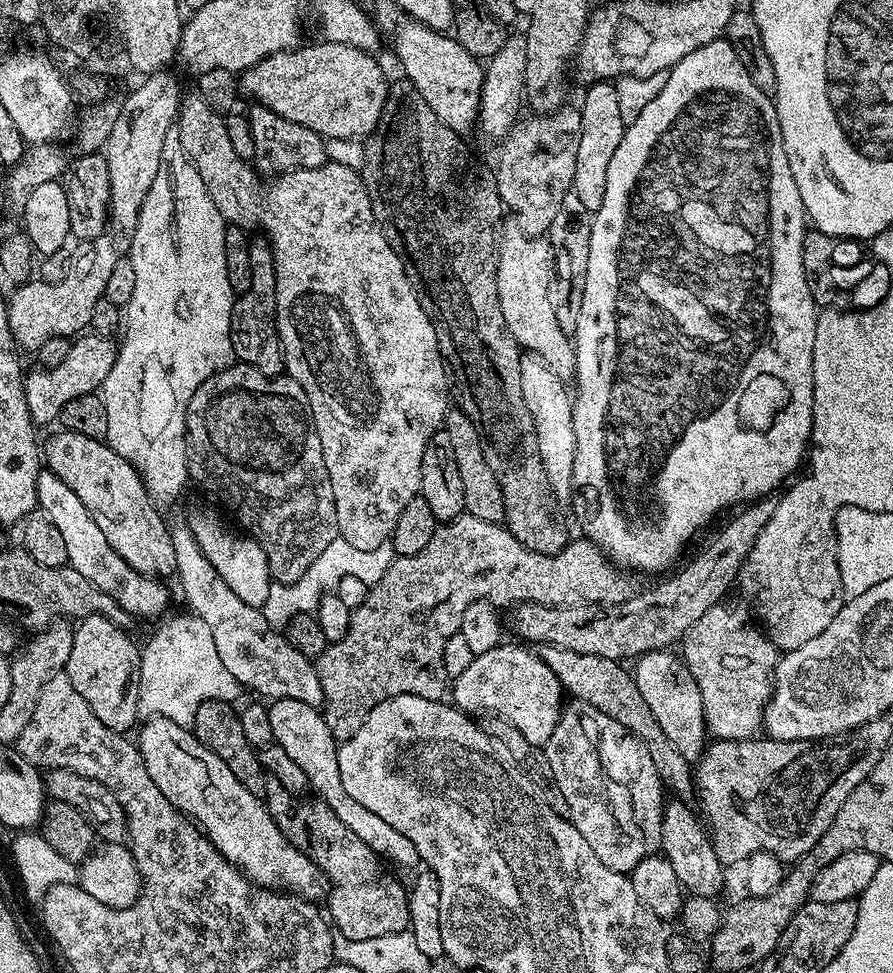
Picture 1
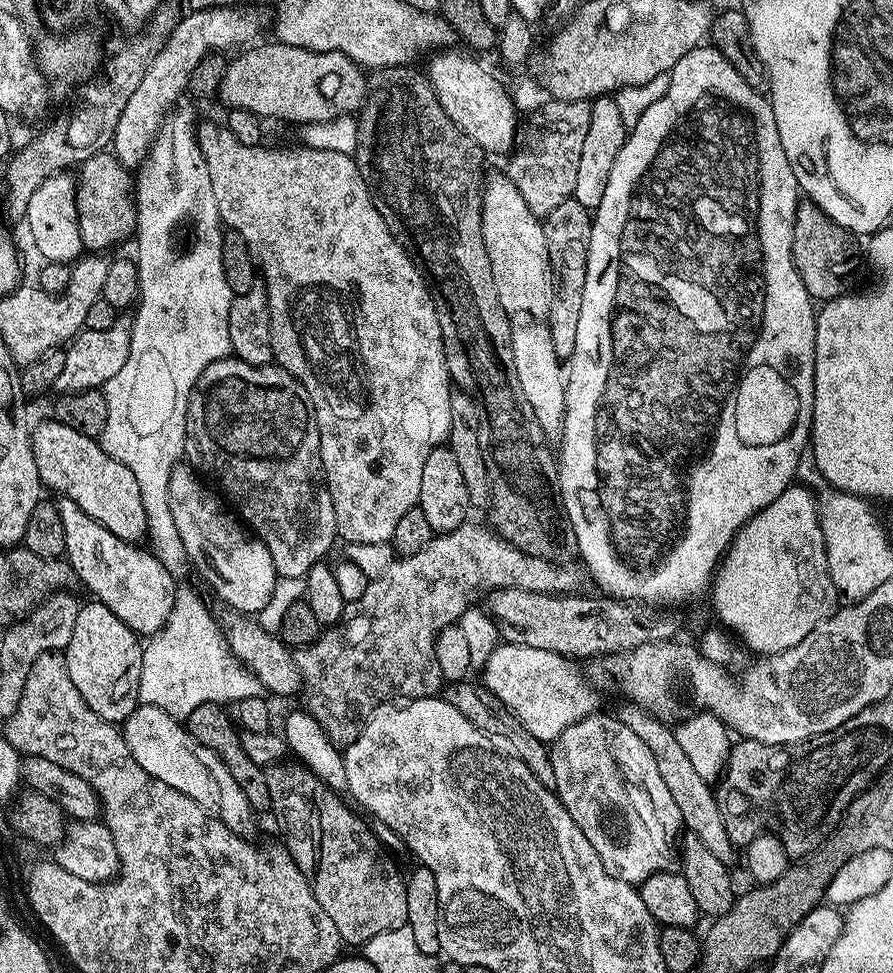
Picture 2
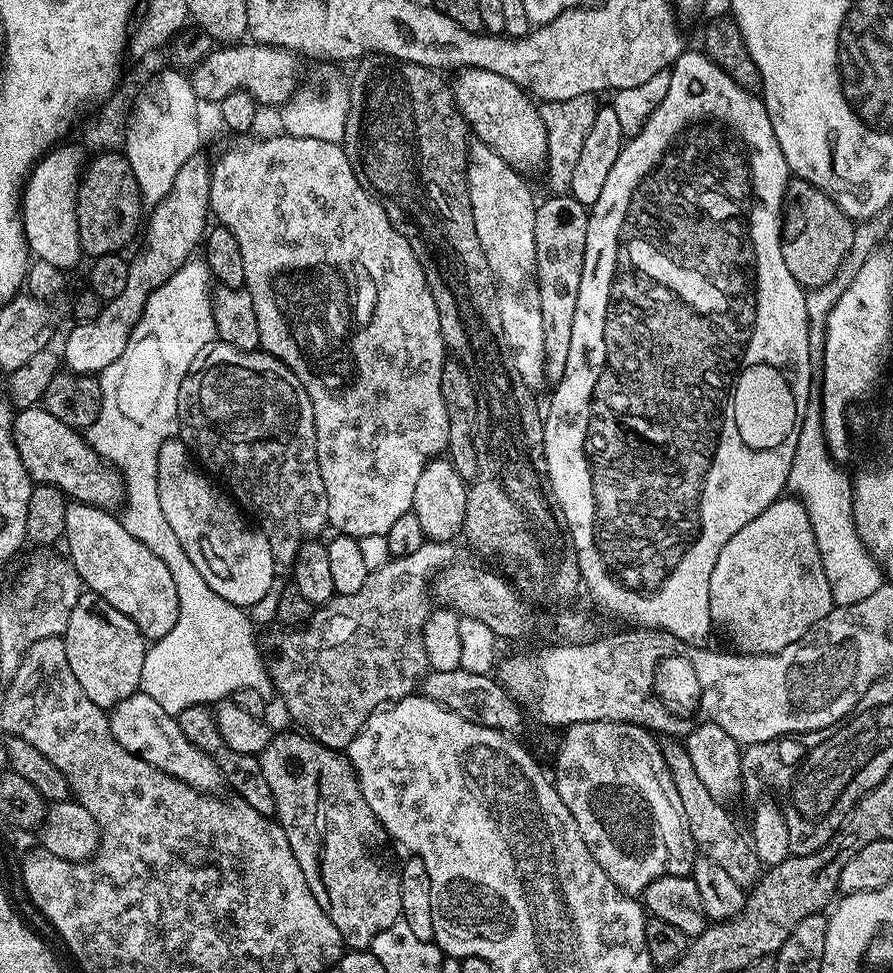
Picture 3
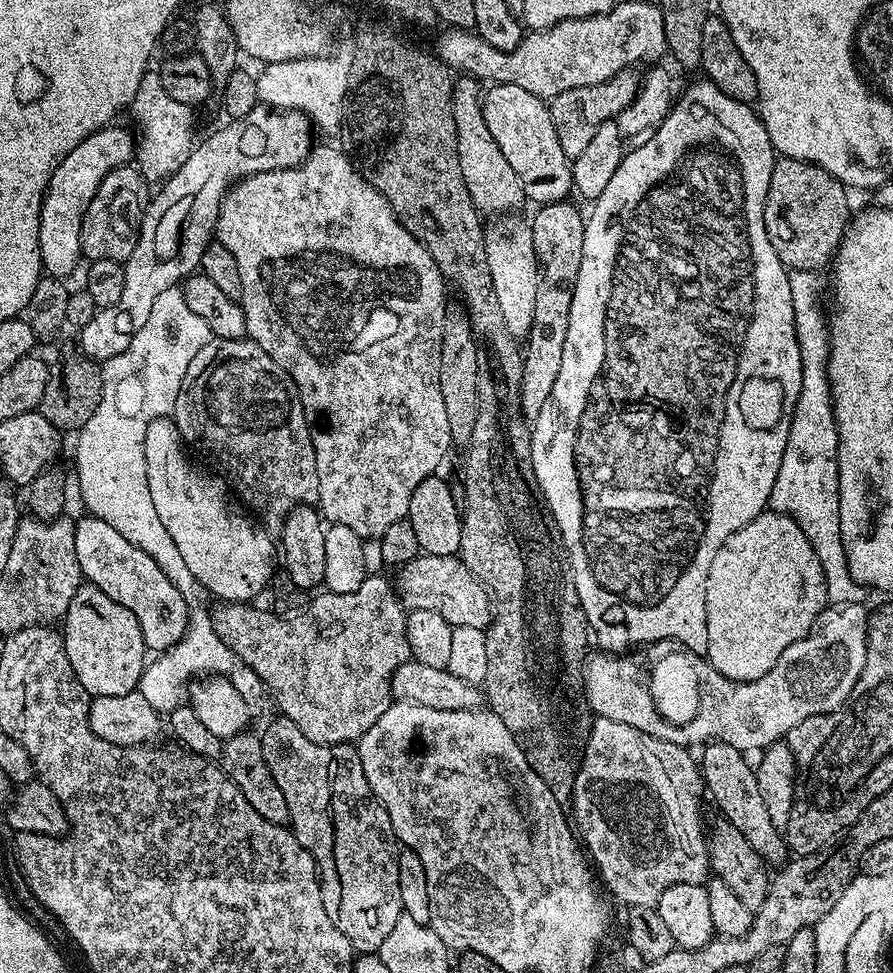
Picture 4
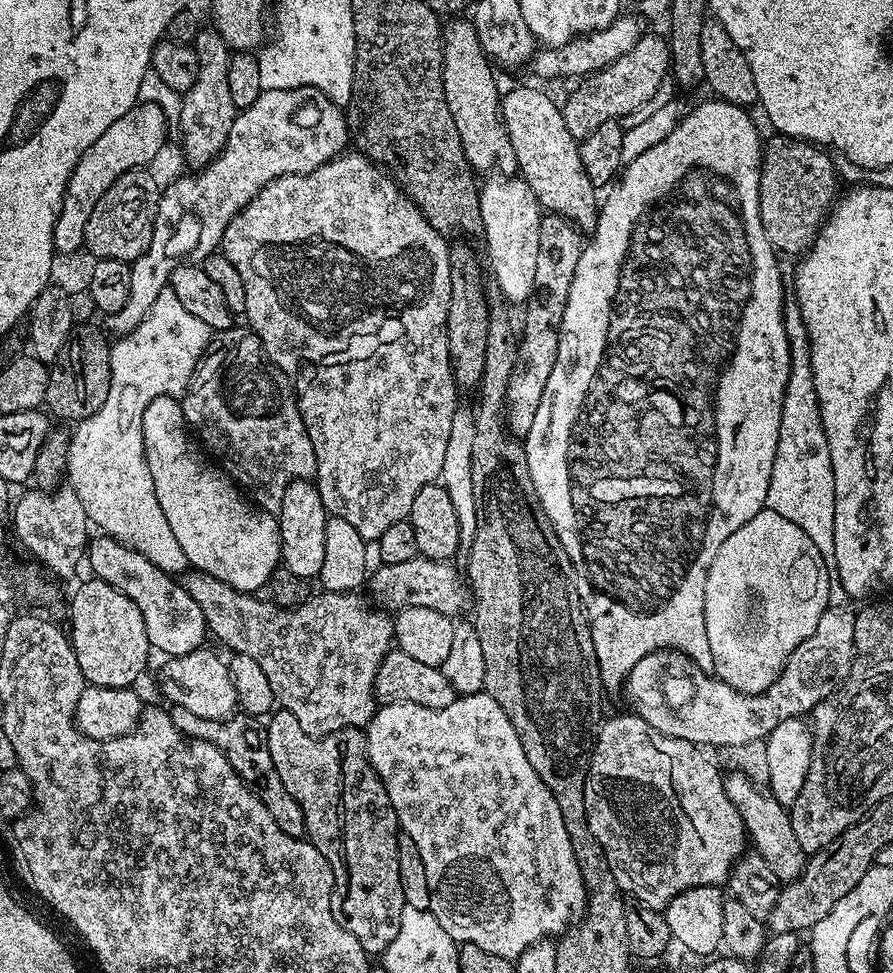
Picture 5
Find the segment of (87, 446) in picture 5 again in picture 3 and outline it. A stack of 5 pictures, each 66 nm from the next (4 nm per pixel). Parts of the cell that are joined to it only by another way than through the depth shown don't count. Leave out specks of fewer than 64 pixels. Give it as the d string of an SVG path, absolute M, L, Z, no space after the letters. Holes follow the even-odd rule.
M199 263L185 264L150 294L142 318L134 326L126 350L122 350L122 358L110 362L110 366L99 373L102 406L98 418L86 430L89 447L101 461L109 460L111 467L124 475L122 492L128 495L128 509L122 513L124 528L134 534L150 554L162 558L166 570L170 570L170 578L174 578L174 590L178 590L178 622L170 634L145 651L140 679L140 688L145 694L154 698L166 714L175 717L195 704L215 705L243 688L258 690L266 702L274 696L265 659L260 658L252 641L249 613L226 602L222 594L214 594L214 590L206 586L206 578L198 574L194 562L190 562L186 550L182 550L182 542L178 542L174 530L170 530L170 522L166 522L166 514L162 514L158 502L158 450L161 441L177 435L180 387L196 361L217 339L208 288L210 273L207 263Z

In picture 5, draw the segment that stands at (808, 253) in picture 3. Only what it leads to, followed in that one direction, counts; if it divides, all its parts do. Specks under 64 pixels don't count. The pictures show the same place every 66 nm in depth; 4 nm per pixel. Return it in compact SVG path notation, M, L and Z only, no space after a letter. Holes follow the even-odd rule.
M773 135L773 140L763 145L760 157L760 197L758 210L762 218L762 230L766 230L766 238L777 253L796 256L807 253L816 243L830 209L837 199L836 168L829 153L823 147L810 144L807 140L793 140L790 136Z

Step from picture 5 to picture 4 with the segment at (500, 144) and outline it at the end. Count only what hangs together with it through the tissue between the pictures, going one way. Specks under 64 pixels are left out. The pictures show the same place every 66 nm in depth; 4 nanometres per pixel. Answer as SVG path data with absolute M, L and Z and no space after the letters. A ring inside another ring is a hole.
M468 74L461 75L452 85L452 109L458 134L458 158L462 162L462 178L466 178L466 186L470 190L470 198L476 203L476 211L481 214L496 211L502 212L500 214L507 213L507 208L516 199L521 199L522 193L519 187L513 186L514 177L510 162L506 162L506 154L502 154L498 142L494 140L494 134L490 134L490 129L486 127L481 81Z

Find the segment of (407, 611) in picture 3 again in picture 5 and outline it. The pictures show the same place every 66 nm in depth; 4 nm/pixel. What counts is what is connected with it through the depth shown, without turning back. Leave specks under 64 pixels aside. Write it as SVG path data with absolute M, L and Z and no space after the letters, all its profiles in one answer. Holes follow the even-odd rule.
M189 570L183 573L182 583L184 588L190 594L190 598L194 598L194 602L198 602L198 606L202 610L204 620L208 623L208 631L214 637L217 636L226 647L232 648L233 653L241 652L242 654L250 654L250 658L254 658L254 662L258 662L258 666L262 666L262 670L266 674L266 679L270 681L270 690L274 690L274 698L276 704L283 711L294 714L294 718L298 718L298 726L302 726L302 730L306 730L306 734L311 736L329 736L338 730L346 730L347 728L363 729L372 720L372 715L376 713L378 701L376 699L376 675L378 674L378 666L382 666L382 662L386 658L388 652L393 651L395 636L395 619L387 611L381 610L379 607L373 606L367 599L364 600L360 594L356 592L325 592L323 590L309 595L307 602L300 604L296 608L280 608L272 603L271 599L263 598L250 592L239 592L234 590L234 586L226 586L226 582L218 582L218 578L214 578L205 572L197 572Z

